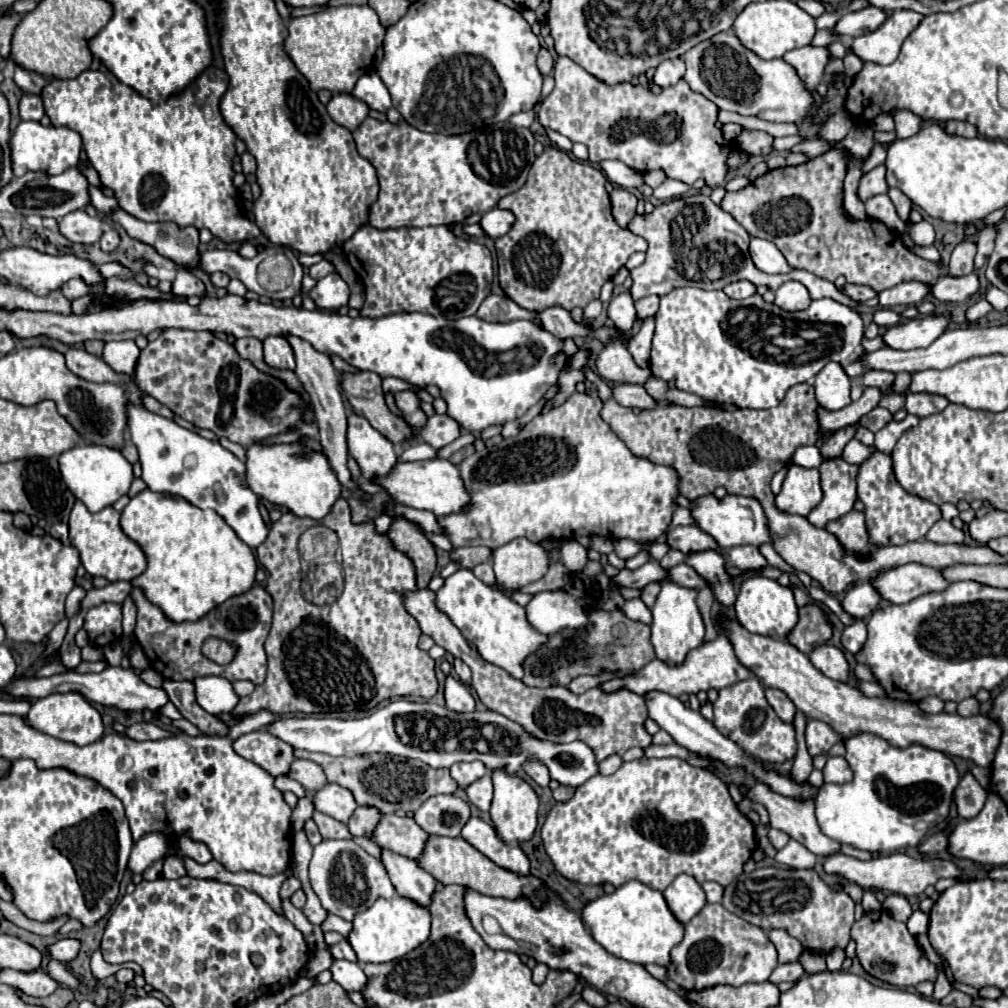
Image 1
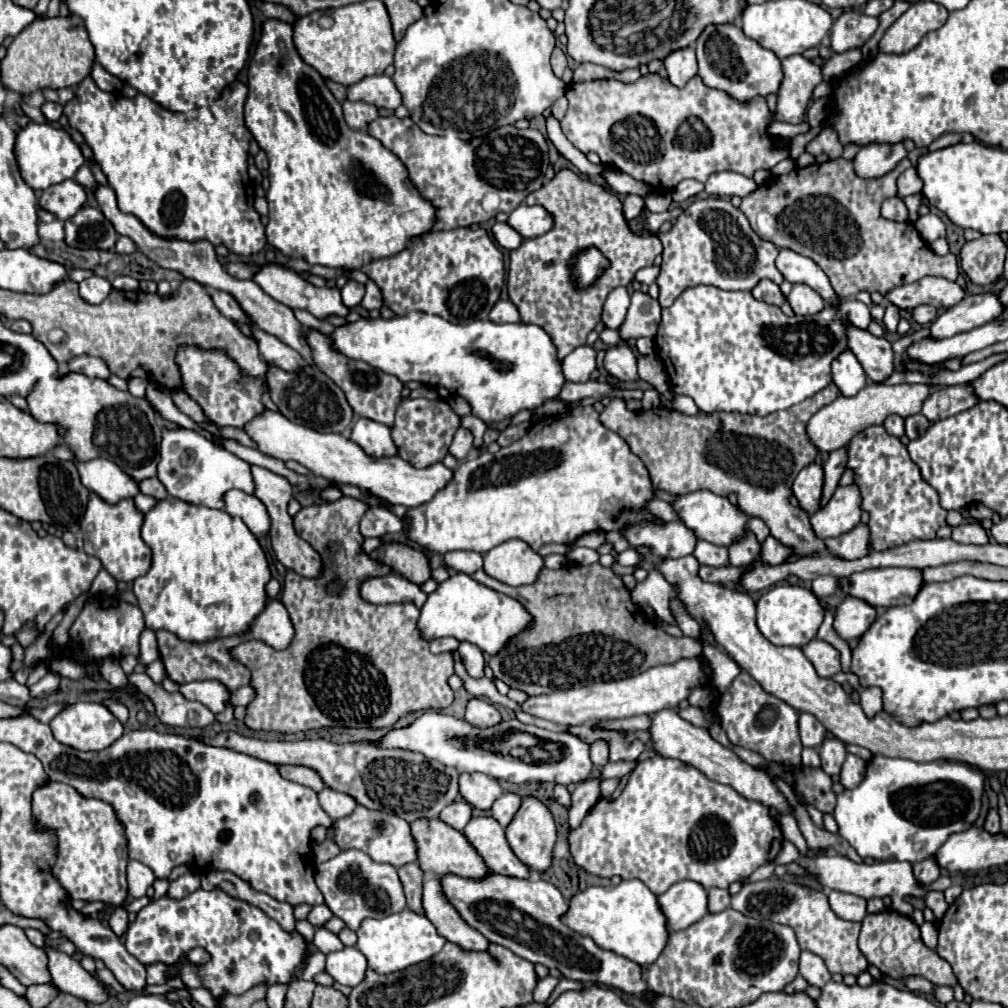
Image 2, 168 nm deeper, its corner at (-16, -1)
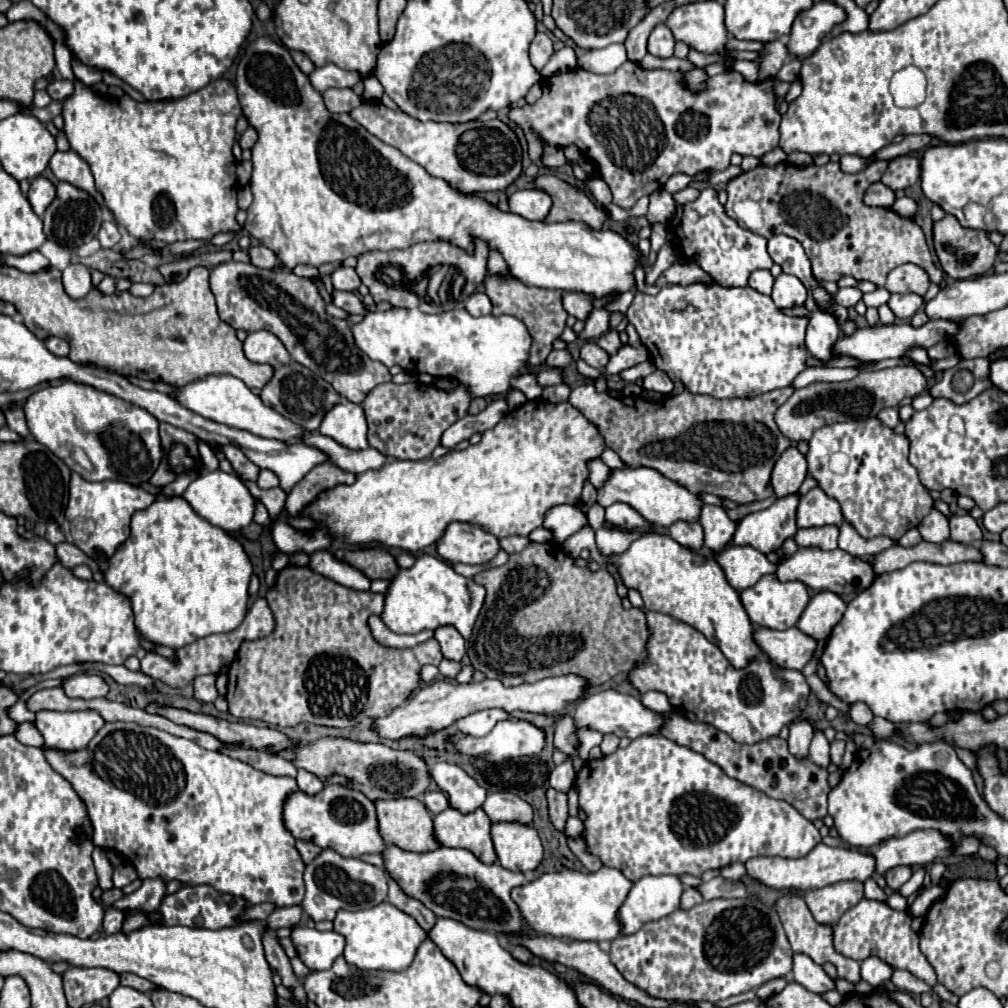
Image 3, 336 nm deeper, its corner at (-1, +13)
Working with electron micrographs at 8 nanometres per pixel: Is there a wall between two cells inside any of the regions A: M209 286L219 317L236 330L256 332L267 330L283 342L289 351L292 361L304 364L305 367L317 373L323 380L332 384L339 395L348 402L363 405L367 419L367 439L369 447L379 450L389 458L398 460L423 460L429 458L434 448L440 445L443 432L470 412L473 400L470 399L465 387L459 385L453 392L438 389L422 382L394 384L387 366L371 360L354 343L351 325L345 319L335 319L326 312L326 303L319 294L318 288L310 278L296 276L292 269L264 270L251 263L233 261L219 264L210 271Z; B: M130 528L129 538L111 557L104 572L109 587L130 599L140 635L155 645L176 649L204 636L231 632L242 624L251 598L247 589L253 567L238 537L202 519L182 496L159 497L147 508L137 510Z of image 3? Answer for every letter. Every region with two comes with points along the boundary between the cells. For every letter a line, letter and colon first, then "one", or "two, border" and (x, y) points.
A: two, border (390, 381), (379, 383), (364, 398), (362, 404)
B: one

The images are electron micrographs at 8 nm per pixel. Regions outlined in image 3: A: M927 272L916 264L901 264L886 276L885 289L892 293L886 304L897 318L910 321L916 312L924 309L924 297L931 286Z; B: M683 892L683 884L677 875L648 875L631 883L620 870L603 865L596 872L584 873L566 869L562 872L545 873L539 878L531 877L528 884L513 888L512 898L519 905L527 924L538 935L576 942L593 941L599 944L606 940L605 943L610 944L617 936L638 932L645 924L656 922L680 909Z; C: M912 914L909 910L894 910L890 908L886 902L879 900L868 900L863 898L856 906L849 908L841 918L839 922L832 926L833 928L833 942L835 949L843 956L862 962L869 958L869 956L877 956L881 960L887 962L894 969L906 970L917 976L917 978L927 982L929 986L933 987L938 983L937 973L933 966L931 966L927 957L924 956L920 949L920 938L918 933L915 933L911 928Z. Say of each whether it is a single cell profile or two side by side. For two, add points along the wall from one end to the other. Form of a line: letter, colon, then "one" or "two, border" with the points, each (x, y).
A: two, border (892, 293), (910, 291), (923, 297)
B: two, border (632, 883), (618, 911), (622, 925), (621, 934)
C: one

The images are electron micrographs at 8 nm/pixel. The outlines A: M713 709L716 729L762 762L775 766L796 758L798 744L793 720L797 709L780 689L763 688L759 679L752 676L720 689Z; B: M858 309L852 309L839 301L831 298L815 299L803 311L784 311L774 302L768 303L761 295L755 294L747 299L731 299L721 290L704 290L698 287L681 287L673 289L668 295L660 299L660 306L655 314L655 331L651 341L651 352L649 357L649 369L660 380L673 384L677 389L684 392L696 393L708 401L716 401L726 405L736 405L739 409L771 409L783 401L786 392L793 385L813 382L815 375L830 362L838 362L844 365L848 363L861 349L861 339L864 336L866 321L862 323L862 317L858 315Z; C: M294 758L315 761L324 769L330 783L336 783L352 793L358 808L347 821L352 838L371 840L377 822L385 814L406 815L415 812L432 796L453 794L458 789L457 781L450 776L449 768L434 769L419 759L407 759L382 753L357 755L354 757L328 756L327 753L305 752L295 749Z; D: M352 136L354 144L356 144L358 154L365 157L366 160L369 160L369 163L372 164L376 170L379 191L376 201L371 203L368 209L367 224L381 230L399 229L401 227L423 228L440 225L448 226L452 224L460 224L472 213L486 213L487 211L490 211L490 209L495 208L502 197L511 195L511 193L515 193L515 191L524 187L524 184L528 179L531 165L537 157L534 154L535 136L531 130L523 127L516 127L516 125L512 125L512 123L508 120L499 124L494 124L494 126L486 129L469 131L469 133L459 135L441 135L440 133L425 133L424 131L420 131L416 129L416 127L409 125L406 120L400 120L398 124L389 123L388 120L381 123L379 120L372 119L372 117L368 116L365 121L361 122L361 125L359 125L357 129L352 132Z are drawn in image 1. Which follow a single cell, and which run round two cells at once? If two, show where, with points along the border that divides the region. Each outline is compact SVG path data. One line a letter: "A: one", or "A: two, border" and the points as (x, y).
A: two, border (765, 688), (763, 693), (774, 712), (781, 719), (792, 724)
B: one
C: two, border (358, 806), (360, 804), (371, 804), (384, 814)
D: one

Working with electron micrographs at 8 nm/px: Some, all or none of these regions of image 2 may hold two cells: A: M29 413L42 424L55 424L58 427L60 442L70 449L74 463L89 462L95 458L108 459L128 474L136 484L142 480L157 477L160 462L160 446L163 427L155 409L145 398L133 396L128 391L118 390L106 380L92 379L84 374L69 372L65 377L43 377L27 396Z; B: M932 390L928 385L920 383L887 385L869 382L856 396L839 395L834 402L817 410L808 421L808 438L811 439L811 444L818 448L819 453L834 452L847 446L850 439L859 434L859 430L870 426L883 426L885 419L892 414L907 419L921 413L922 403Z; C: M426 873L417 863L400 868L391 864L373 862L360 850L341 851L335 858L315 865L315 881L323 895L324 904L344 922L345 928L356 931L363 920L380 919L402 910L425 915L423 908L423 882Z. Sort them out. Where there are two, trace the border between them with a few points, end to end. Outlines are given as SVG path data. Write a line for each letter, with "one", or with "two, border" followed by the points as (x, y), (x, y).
A: one
B: one
C: two, border (397, 869), (396, 872), (401, 883), (406, 908)

